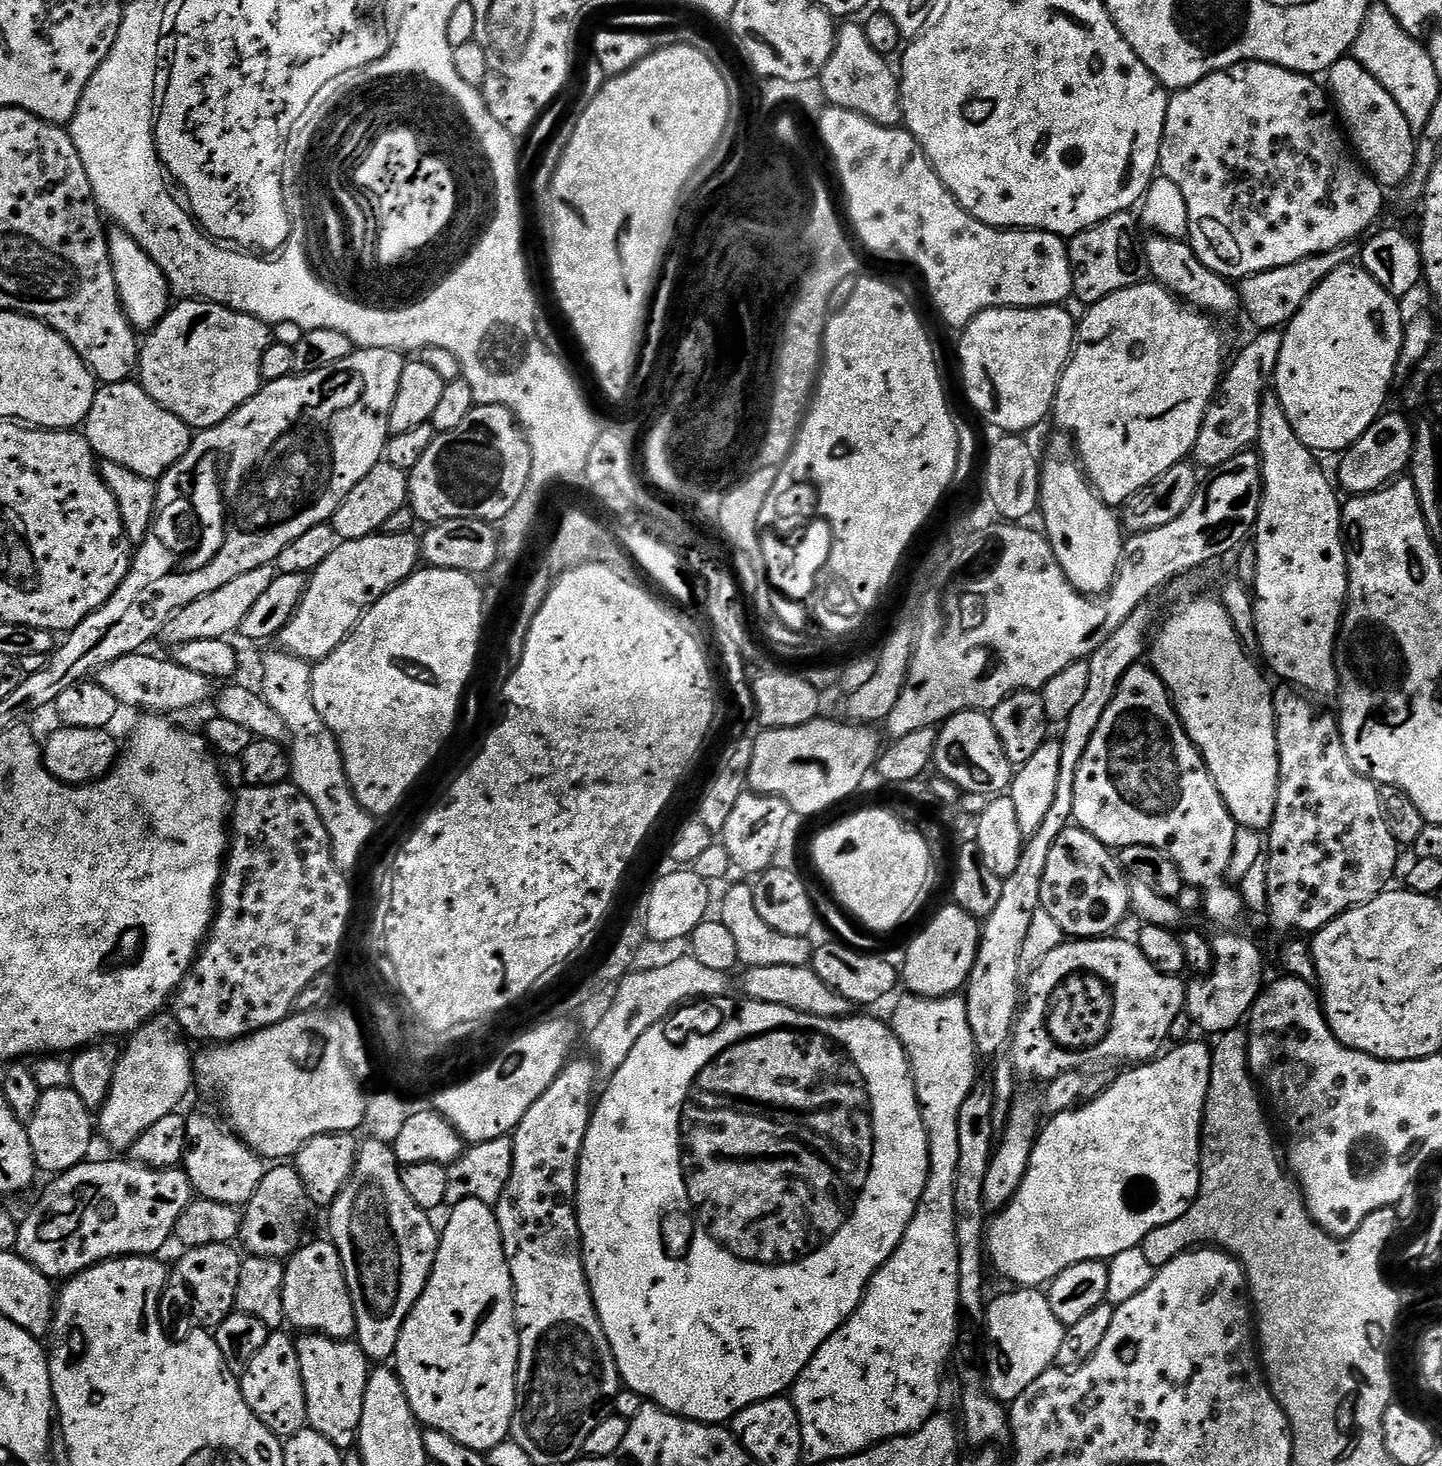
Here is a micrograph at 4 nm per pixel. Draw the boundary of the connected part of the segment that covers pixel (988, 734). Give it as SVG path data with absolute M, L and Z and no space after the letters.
M984 710L956 712L939 725L932 764L937 768L935 771L954 782L961 793L973 792L995 798L1007 793L1012 786L1014 765L1006 758L1006 750L1002 750L991 715Z

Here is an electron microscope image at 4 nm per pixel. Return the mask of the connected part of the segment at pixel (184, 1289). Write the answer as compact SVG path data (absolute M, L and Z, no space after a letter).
M211 1244L201 1248L189 1248L184 1257L170 1268L168 1284L160 1296L160 1320L165 1329L173 1333L188 1334L193 1330L214 1330L226 1317L232 1315L236 1308L238 1294L238 1274L240 1273L241 1253L235 1252L232 1244Z

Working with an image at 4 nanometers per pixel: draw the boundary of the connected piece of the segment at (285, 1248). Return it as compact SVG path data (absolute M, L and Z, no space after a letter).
M269 1167L264 1173L258 1190L254 1190L254 1198L250 1198L250 1202L244 1205L242 1209L238 1240L239 1243L244 1243L245 1249L243 1248L243 1251L254 1256L265 1256L278 1261L283 1261L291 1256L297 1248L301 1247L302 1239L300 1240L300 1235L303 1234L304 1223L308 1220L308 1208L310 1209L310 1201L306 1194L306 1186L302 1182L300 1175L297 1174L295 1167Z

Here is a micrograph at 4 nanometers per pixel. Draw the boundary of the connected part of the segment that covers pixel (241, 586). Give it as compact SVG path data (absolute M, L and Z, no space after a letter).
M275 563L263 564L254 570L246 570L246 574L238 574L234 582L226 582L226 586L210 594L202 594L202 598L194 598L190 606L182 606L165 622L162 640L169 646L175 646L186 642L202 642L202 638L222 640L231 637L231 632L232 635L239 633L242 618L246 618L246 614L250 614L250 609L254 607L254 602L258 602L258 598L266 594L270 582L274 582L277 574Z

